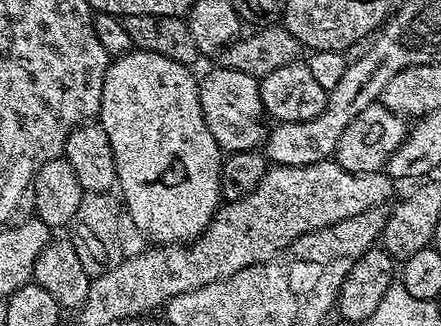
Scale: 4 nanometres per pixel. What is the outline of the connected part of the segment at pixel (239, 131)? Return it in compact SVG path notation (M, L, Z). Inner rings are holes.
M219 66L213 68L213 72L206 73L199 81L202 114L206 118L210 134L214 134L218 146L225 153L259 149L266 139L266 113L260 93L260 80L238 70Z

